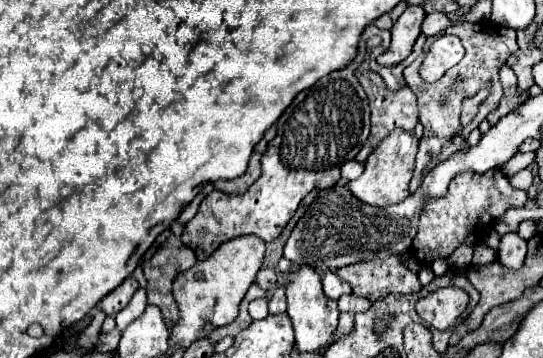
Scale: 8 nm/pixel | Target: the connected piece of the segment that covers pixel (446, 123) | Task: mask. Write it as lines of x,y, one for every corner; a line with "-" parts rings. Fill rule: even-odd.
464,22
464,24
456,24
448,30
444,30
446,34
456,34
462,40
462,46
466,48
464,58
450,68
440,80
436,82
424,82
418,74
418,68
426,56
426,50
430,44
424,44
424,52
410,64
404,68
404,78
406,84
410,86
410,90
418,96
418,110
420,110
420,122
424,124
424,136
420,138
420,146
418,146
418,154
416,154
416,166
414,166
414,176
410,180
410,194
416,190
416,186
420,186
420,174
424,170
424,166
442,150
442,146
454,136
454,134
462,134
468,136
468,132
472,128
476,128
478,124
470,124
470,126
462,126
460,124
460,108
462,108
462,100
464,96
474,96
478,94
486,82
492,82
492,90
488,94
488,98
484,100
484,106
480,106
480,110
484,110
486,114
490,110
494,110
502,98
502,84
498,80
498,68
504,66
508,54
512,54
512,50
516,50
516,30
512,28
502,28
502,26
494,26
488,28
484,24
472,24
472,22

